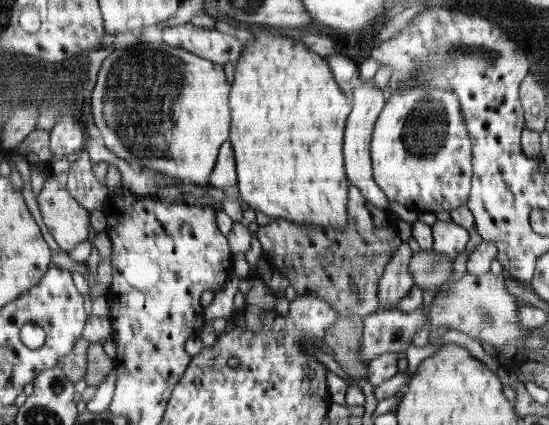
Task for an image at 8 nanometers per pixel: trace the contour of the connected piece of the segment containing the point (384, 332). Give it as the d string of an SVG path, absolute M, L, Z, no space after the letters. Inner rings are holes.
M397 310L376 312L363 319L359 359L365 364L383 354L406 352L425 317L421 310L404 313Z

